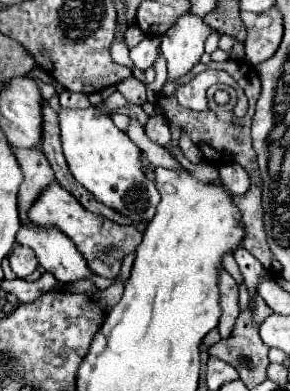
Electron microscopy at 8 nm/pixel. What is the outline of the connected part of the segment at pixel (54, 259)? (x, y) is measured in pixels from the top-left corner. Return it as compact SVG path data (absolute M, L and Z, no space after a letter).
M22 225L20 231L18 231L18 235L16 235L16 243L24 245L24 247L30 247L30 249L36 253L40 265L42 265L46 271L54 273L54 277L56 277L58 281L62 281L62 283L72 283L72 281L78 281L78 279L82 279L82 277L90 277L90 279L96 283L98 289L108 289L110 285L116 283L116 279L106 279L106 277L94 275L94 273L88 269L88 263L86 263L86 259L82 257L82 253L78 253L78 249L74 249L74 243L72 243L60 229L42 227L42 225L36 225L36 227Z

